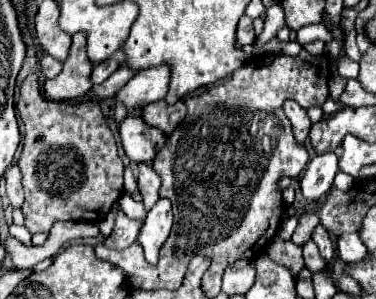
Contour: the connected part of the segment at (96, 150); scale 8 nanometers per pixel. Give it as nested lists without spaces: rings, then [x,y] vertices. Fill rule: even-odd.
[[[30,74],[20,88],[20,100],[16,104],[20,118],[24,122],[24,146],[18,160],[22,172],[22,184],[26,192],[26,202],[22,206],[26,228],[30,232],[48,232],[52,224],[60,220],[82,220],[82,222],[100,222],[104,214],[112,208],[112,202],[122,194],[122,160],[118,156],[116,140],[108,128],[98,102],[52,102],[40,90],[38,74]]]

